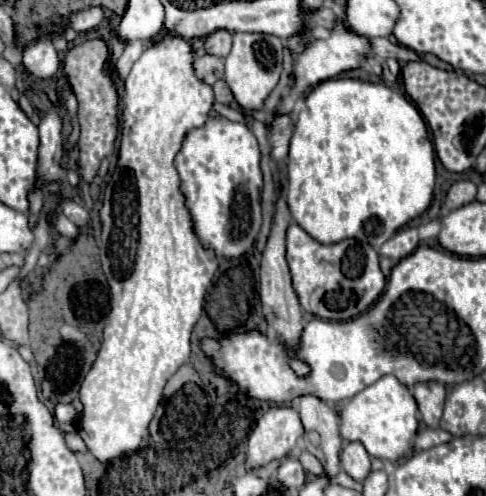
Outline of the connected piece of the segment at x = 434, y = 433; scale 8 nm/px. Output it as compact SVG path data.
M425 428L417 434L415 438L415 450L425 450L425 448L433 448L437 444L443 444L443 442L449 442L451 440L451 434L441 430L441 428Z

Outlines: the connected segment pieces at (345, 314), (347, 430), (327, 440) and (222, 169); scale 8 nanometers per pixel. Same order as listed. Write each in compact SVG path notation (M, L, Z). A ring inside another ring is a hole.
M291 224L286 231L286 259L299 304L317 318L349 320L359 316L385 288L377 252L359 240L341 240L327 246L311 238L301 226Z
M383 376L375 384L361 390L343 406L339 418L343 418L343 440L361 442L371 458L379 458L385 462L399 462L405 456L405 452L411 448L411 440L419 424L415 398L411 396L407 386L399 384L395 376Z
M315 396L299 398L297 410L305 430L303 446L321 462L323 476L327 480L335 478L341 472L339 456L343 448L337 412Z
M207 118L199 128L185 134L181 150L175 156L175 168L181 180L181 192L185 196L185 206L193 220L193 232L205 250L211 250L217 258L239 258L257 240L261 230L261 188L263 174L259 168L261 152L253 132L241 124L227 118Z

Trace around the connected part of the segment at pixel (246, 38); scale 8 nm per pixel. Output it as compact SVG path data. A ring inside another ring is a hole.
M239 32L233 34L233 48L225 58L225 80L233 90L237 104L245 110L263 108L263 100L277 86L283 70L283 44L281 38L273 34Z

